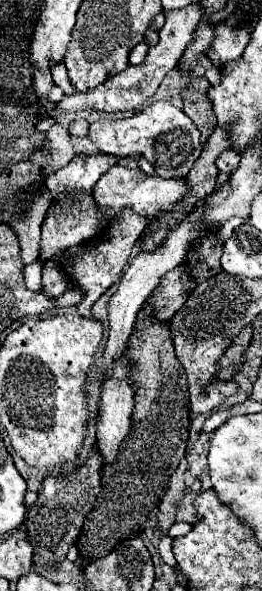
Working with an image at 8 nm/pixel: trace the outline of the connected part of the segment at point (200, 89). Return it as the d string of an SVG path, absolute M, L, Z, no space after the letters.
M197 78L193 80L193 84L183 90L183 112L193 120L193 124L199 128L201 132L201 142L203 146L207 144L209 138L209 128L215 128L215 112L211 110L211 100L207 98L207 90L211 88L211 84L205 78Z

